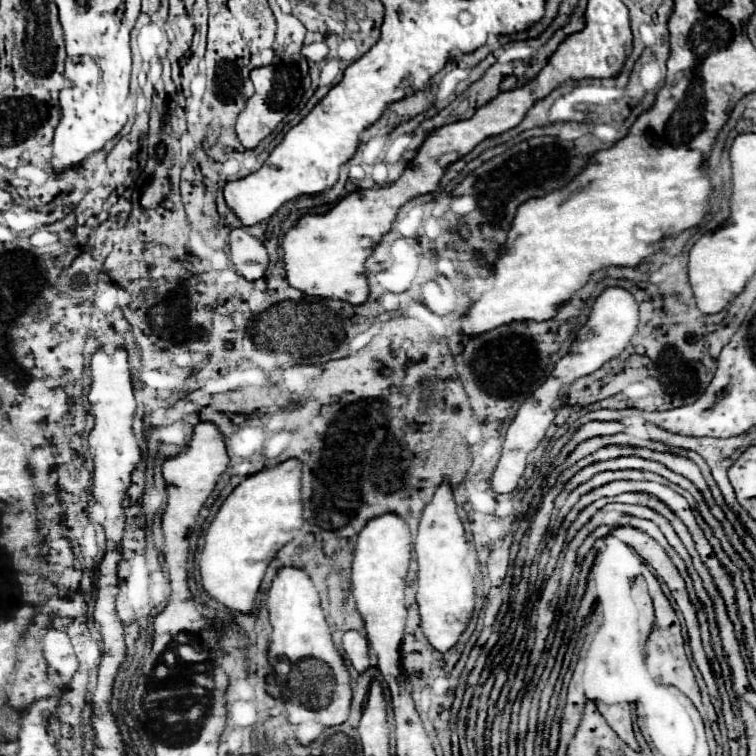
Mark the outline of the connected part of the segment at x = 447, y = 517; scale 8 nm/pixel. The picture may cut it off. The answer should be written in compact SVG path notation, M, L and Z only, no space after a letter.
M442 483L434 499L426 505L422 513L422 521L418 527L414 551L418 559L418 593L416 603L420 607L422 633L430 641L430 645L446 653L450 651L474 613L474 579L466 567L466 531L456 513L456 503L452 499L452 489L448 483Z

